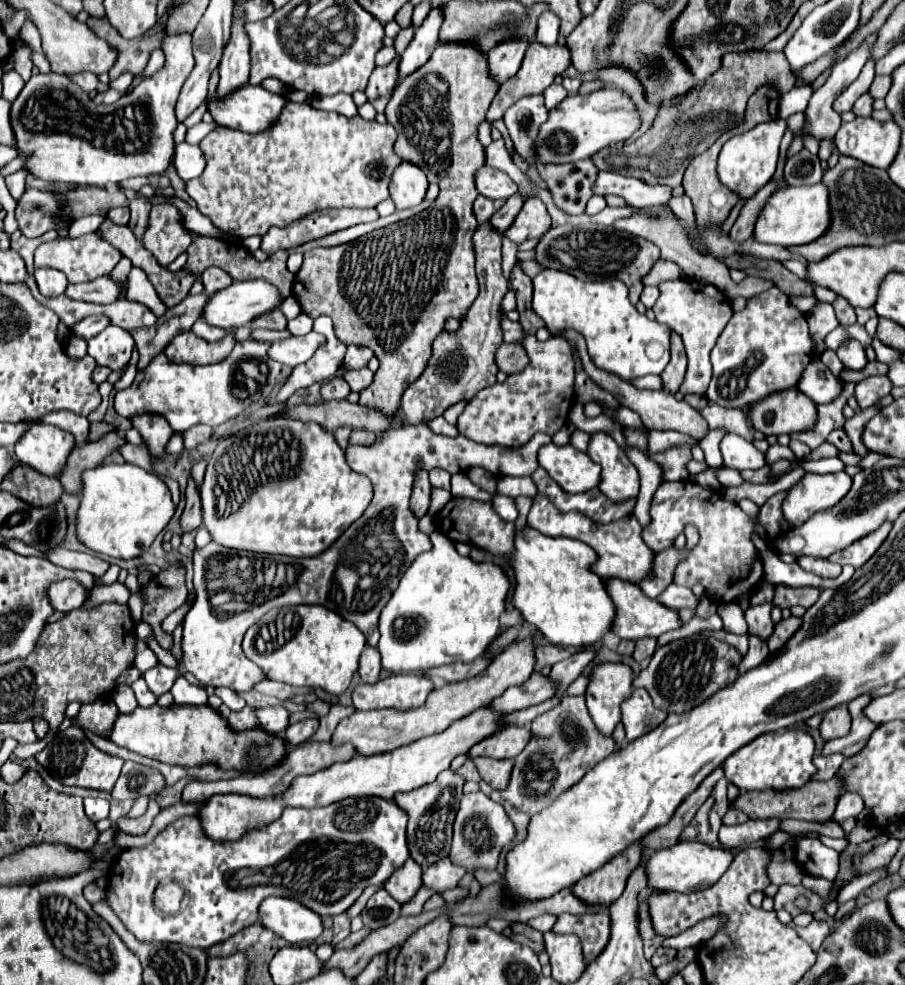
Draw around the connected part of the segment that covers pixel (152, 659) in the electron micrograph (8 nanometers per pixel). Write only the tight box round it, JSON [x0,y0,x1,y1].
[135,640,157,674]

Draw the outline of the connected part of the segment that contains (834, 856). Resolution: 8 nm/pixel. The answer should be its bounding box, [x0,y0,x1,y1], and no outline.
[795,838,839,880]

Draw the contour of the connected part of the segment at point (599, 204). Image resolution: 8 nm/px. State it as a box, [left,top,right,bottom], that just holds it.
[585,196,607,216]

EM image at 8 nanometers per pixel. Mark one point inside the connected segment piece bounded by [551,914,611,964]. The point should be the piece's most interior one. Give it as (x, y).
(593, 930)

